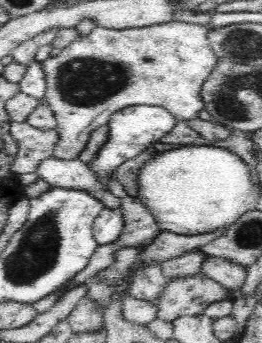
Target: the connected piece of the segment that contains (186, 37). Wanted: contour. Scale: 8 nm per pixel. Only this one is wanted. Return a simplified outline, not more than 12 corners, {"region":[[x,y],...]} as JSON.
{"region":[[207,25],[96,26],[40,62],[53,156],[131,105],[204,111]]}

